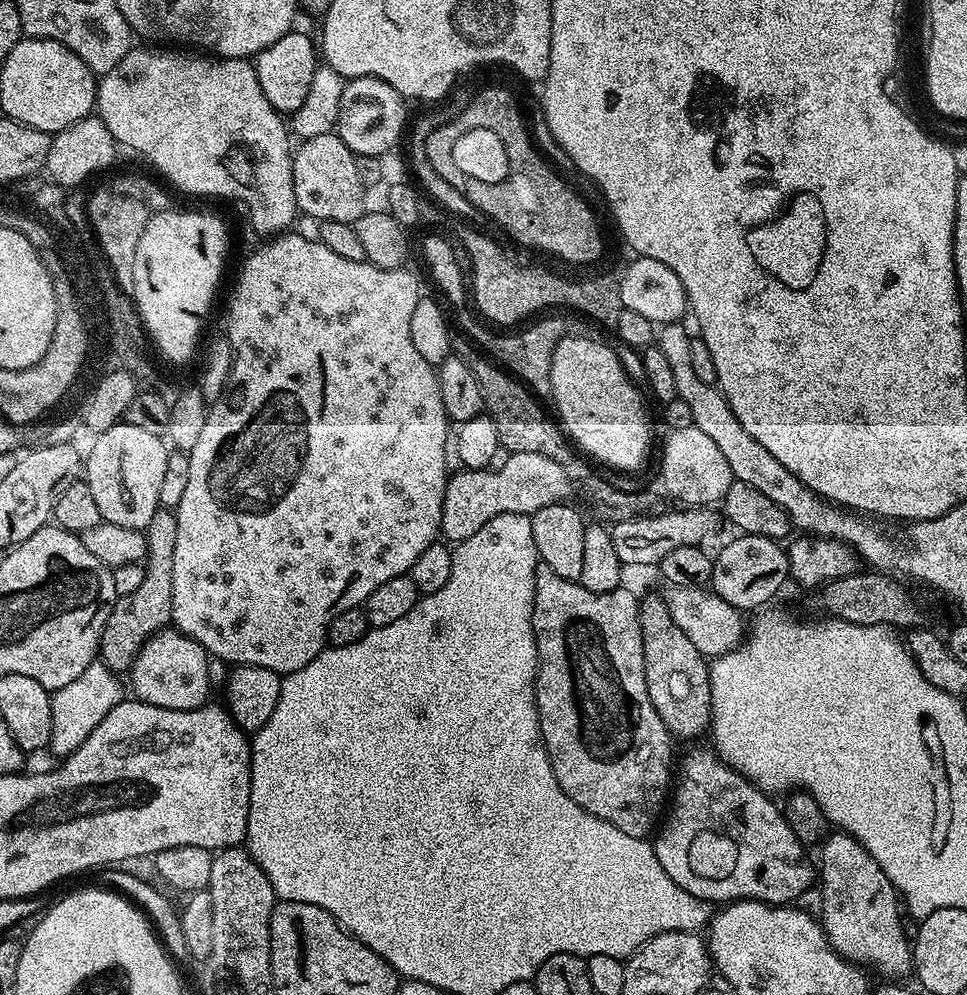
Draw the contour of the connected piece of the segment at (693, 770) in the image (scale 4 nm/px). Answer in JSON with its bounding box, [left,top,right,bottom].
[653,748,816,906]

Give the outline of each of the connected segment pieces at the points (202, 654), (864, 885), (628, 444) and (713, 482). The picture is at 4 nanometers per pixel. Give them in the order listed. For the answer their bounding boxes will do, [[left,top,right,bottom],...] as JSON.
[[131,626,209,710],[818,831,913,978],[550,334,652,472],[660,426,734,506]]

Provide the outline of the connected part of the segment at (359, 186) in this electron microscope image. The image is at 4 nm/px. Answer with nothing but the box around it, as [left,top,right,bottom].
[292,131,366,225]

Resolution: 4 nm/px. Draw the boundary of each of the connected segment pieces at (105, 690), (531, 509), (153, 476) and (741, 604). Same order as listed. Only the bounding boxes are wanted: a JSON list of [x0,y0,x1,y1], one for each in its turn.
[[51,662,126,758],[441,452,572,544],[82,422,170,530],[710,534,789,614]]

